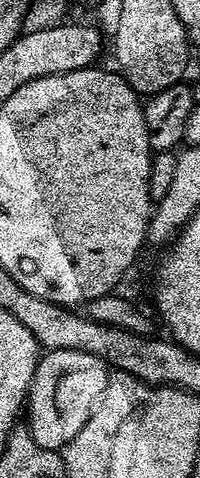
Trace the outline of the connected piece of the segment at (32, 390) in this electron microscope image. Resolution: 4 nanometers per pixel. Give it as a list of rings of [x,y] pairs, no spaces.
[[[49,350],[41,353],[26,399],[26,428],[30,436],[34,436],[34,444],[42,444],[47,450],[63,451],[64,446],[82,432],[82,424],[90,420],[92,410],[103,398],[109,373],[108,363],[90,352]]]

